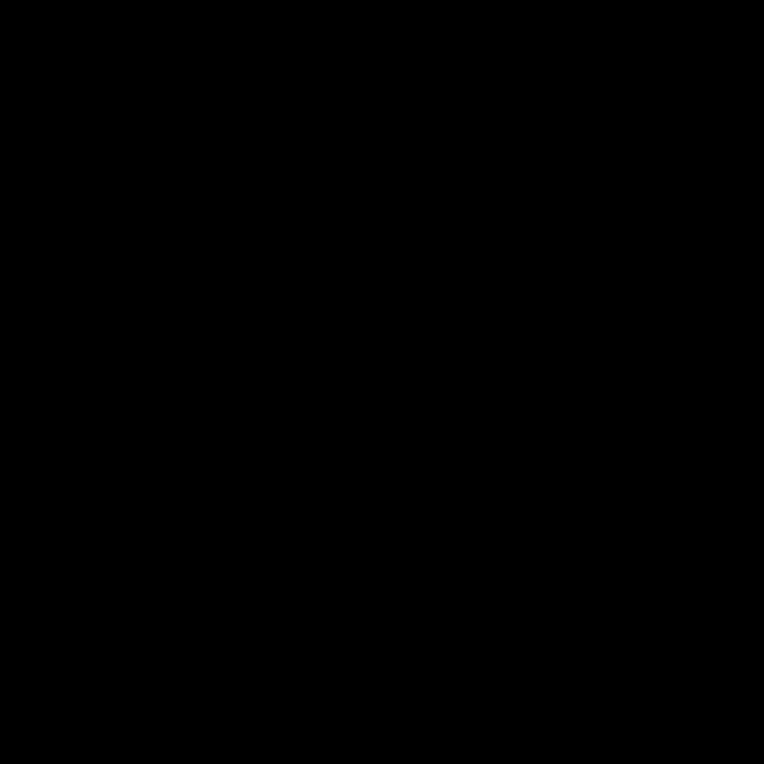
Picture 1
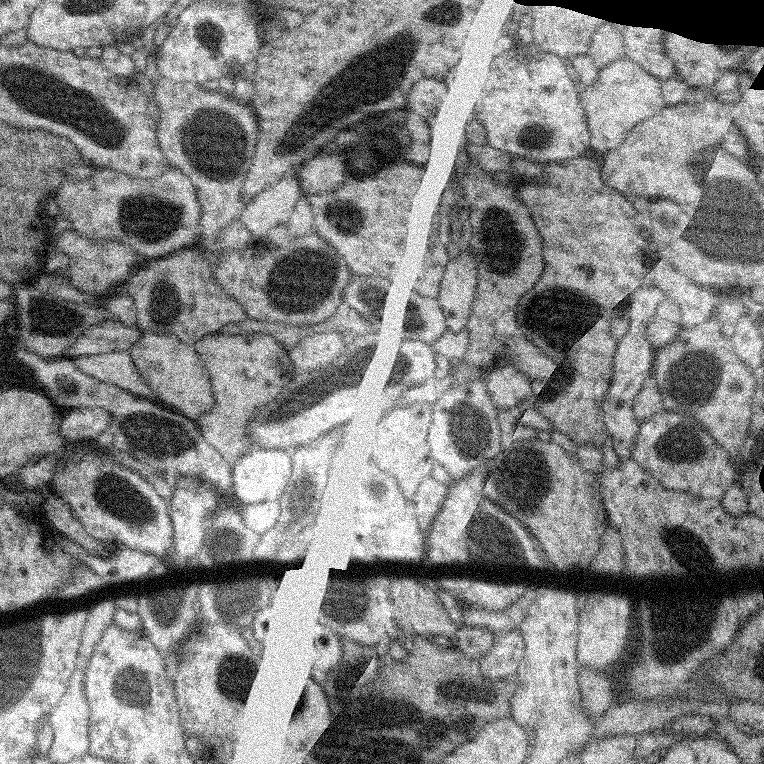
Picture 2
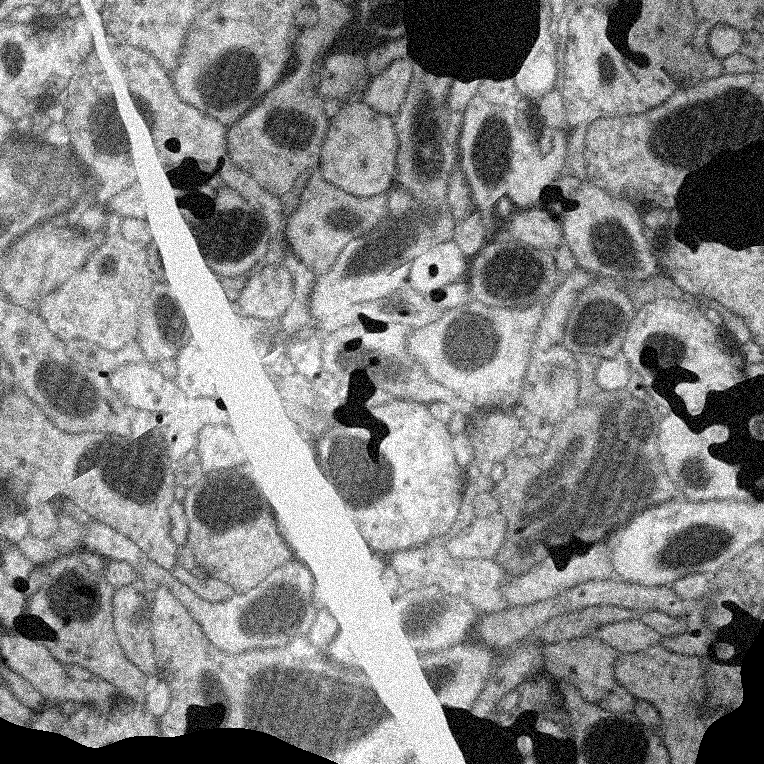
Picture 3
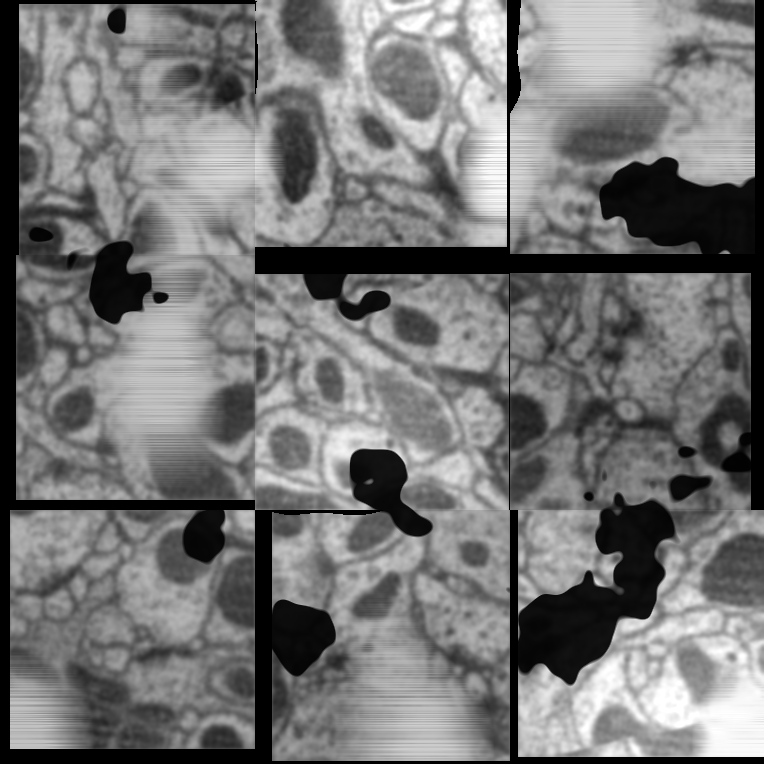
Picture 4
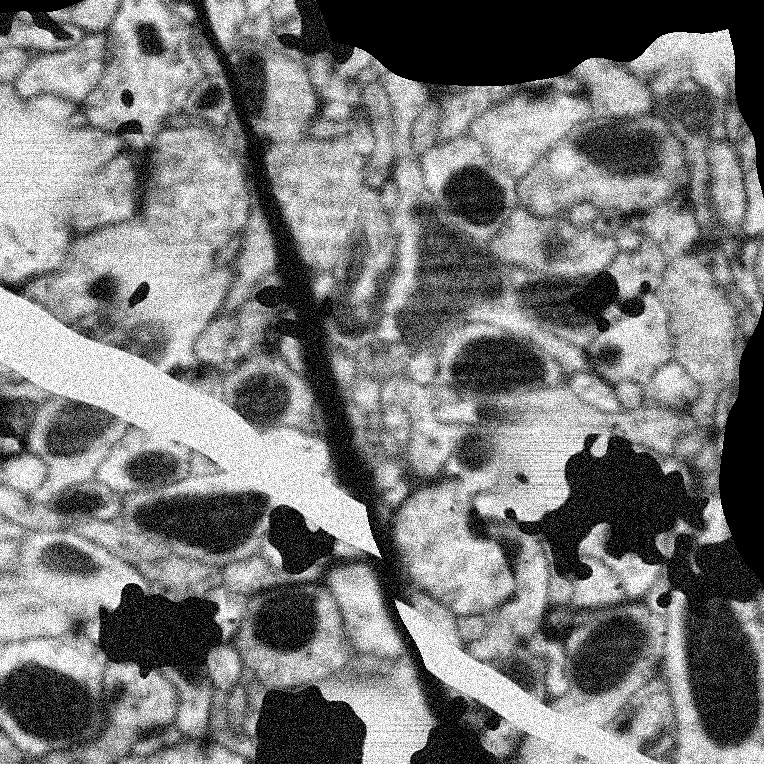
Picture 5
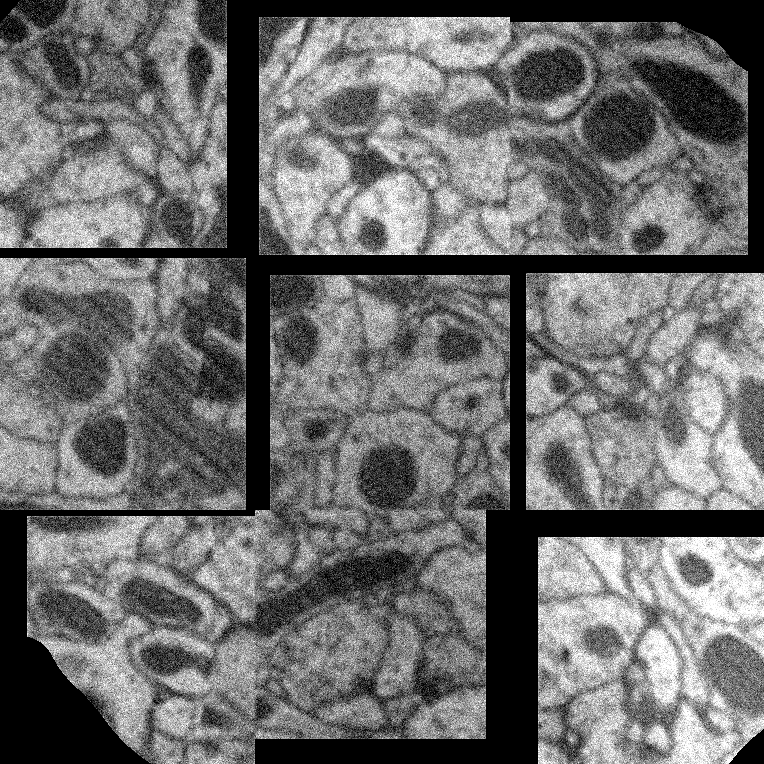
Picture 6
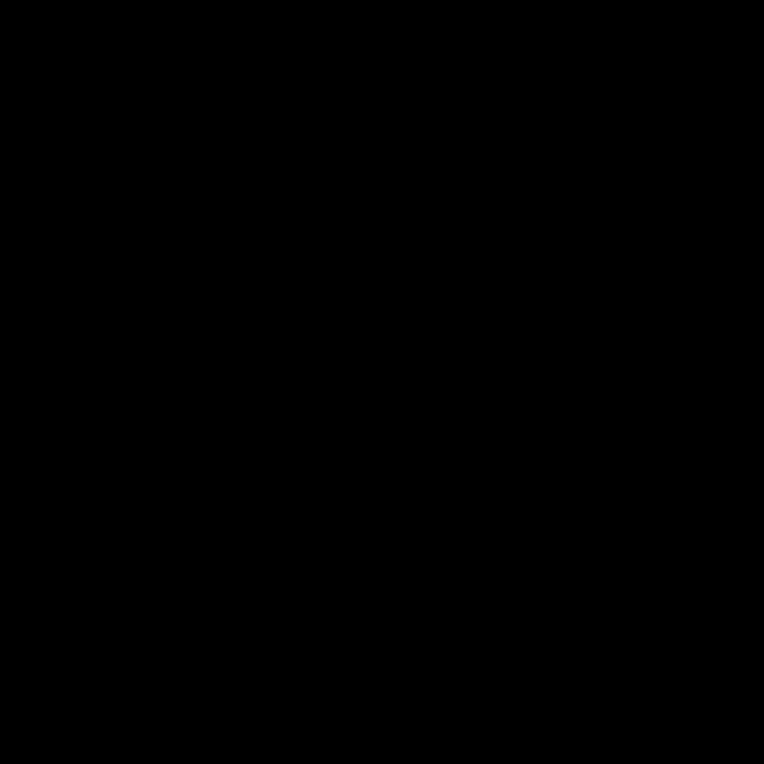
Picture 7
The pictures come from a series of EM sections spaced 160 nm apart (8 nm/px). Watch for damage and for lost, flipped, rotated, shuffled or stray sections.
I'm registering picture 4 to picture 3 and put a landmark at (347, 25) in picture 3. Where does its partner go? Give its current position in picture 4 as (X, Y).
(473, 410)

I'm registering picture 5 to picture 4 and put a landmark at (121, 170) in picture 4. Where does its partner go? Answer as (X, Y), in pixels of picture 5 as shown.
(387, 422)

